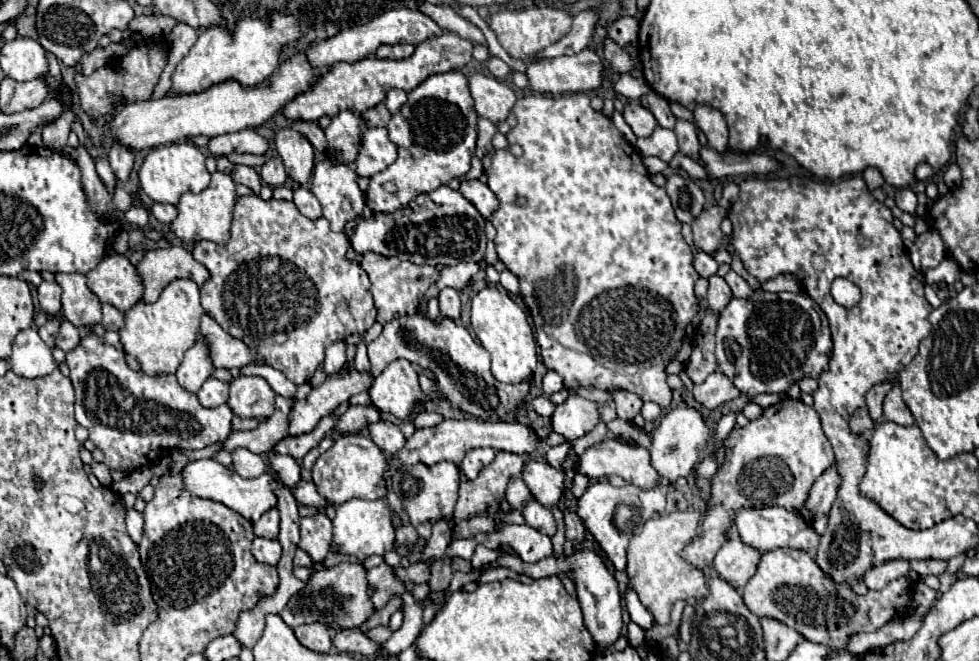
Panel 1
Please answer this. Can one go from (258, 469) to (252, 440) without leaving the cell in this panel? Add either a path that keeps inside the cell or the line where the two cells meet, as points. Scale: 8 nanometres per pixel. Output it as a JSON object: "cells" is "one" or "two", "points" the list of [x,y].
{"cells":"two","points":[[231,452],[239,449],[240,447],[243,447],[244,449],[248,449],[248,451],[252,451],[252,453],[262,455],[262,457],[266,459]]}

